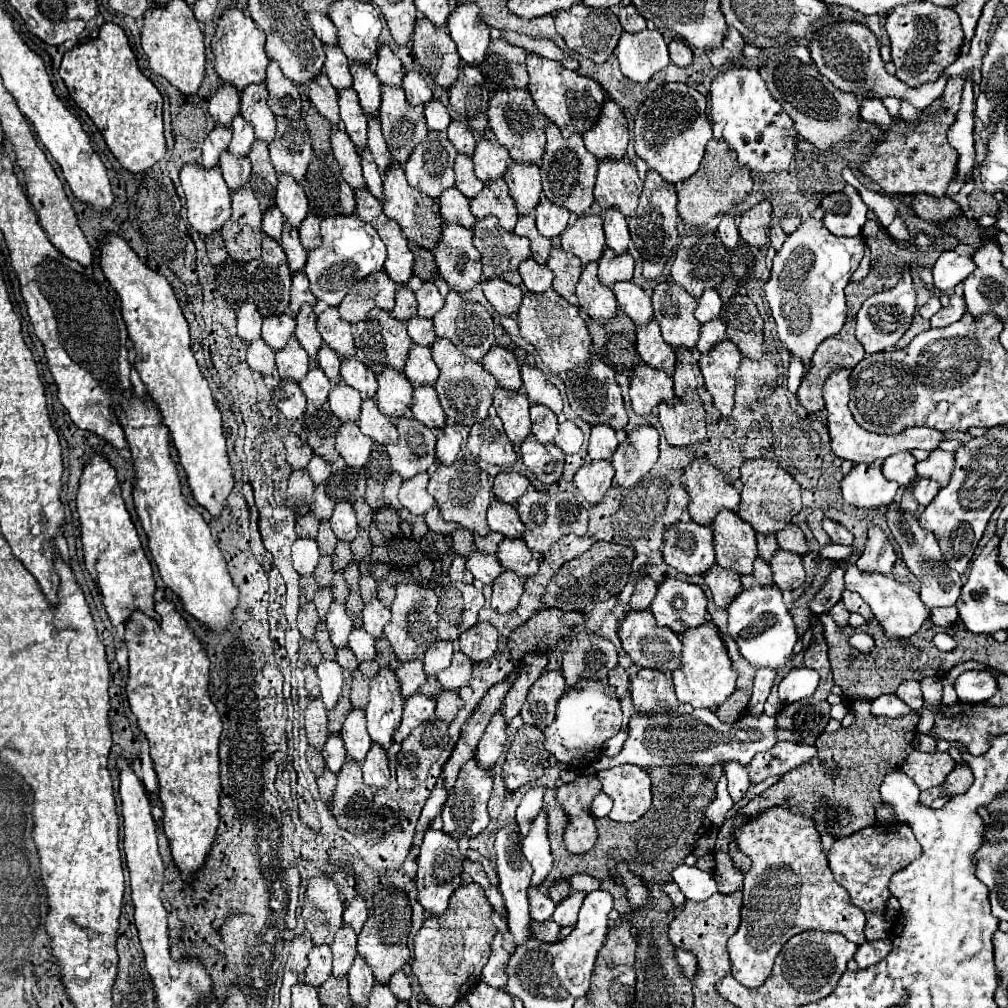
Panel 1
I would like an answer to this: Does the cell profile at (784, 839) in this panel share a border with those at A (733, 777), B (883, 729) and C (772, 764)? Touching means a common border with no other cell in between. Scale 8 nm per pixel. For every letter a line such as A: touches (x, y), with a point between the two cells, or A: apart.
A: apart
B: touches (782, 803)
C: apart

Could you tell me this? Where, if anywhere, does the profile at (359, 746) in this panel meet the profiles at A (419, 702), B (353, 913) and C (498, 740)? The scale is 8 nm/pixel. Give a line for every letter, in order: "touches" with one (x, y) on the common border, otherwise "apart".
A: apart
B: apart
C: apart

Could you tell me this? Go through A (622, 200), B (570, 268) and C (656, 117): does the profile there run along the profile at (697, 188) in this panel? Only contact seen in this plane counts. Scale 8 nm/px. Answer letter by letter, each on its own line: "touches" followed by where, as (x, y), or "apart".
A: apart
B: apart
C: touches (700, 162)

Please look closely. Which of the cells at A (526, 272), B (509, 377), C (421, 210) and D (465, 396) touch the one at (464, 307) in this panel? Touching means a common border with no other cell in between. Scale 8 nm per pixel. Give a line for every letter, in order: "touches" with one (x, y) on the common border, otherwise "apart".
A: apart
B: touches (486, 352)
C: apart
D: touches (459, 349)

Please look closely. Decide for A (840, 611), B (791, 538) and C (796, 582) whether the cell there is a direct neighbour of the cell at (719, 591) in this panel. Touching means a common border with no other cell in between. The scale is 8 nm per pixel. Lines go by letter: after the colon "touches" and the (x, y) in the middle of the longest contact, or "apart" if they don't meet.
A: apart
B: apart
C: apart

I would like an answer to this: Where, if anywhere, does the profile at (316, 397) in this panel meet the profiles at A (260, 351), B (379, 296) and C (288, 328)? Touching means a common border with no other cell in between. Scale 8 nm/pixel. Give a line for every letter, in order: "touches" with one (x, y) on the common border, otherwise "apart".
A: apart
B: apart
C: apart

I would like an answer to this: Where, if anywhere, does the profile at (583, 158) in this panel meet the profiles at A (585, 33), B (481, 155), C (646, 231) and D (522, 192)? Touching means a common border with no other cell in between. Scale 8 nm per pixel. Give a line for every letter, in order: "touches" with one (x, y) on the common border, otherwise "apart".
A: apart
B: apart
C: apart
D: touches (540, 179)

